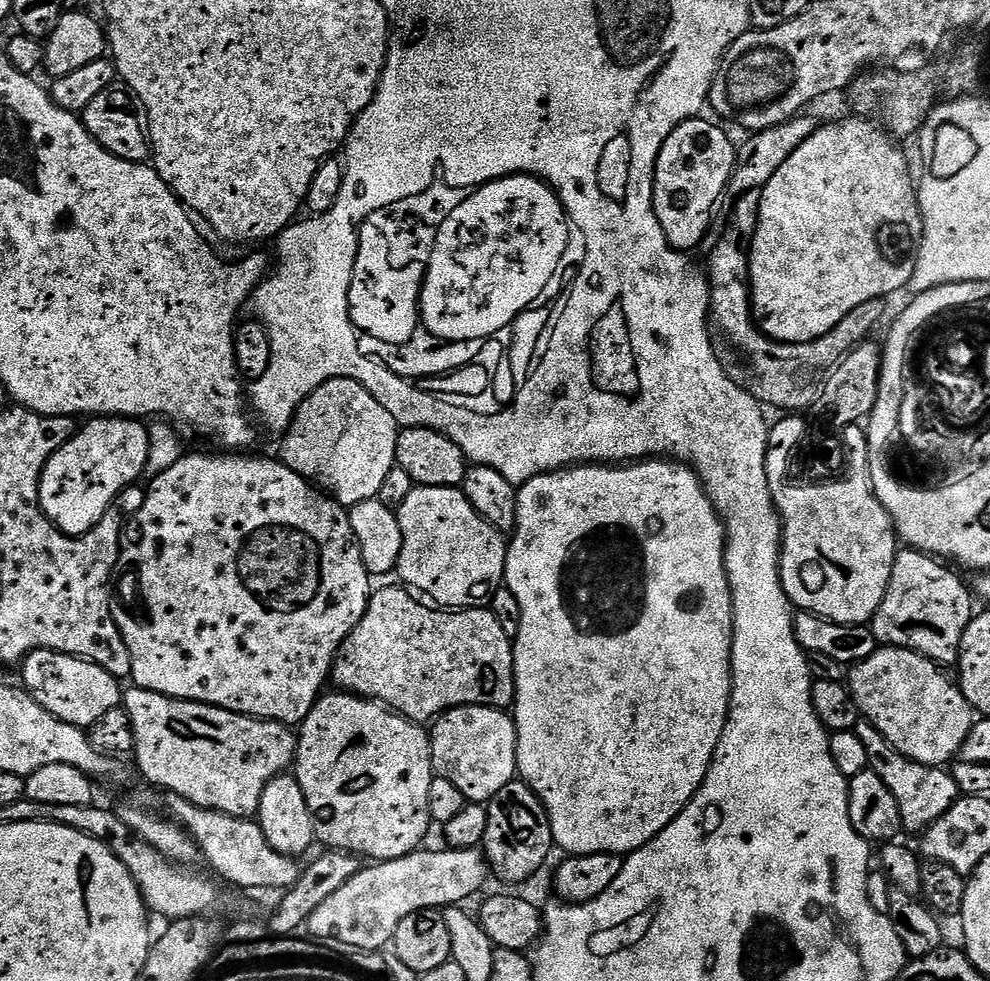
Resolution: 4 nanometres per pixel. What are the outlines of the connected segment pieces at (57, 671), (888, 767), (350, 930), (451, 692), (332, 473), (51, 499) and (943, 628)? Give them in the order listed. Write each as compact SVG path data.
M40 648L24 657L23 668L24 691L32 695L38 706L67 724L87 730L91 724L98 722L98 718L102 718L102 714L110 714L110 710L121 707L121 681L102 670L102 666L91 664L89 660L81 660L79 656L67 656L48 648Z
M867 722L857 724L854 730L858 738L862 738L862 746L866 746L870 771L878 774L882 782L886 782L890 794L894 794L894 800L898 802L905 833L924 833L934 822L938 822L938 818L942 818L942 814L949 812L957 800L961 799L962 793L958 782L947 767L919 764L906 758L874 725Z
M479 847L449 848L444 852L417 850L397 860L381 860L360 872L342 890L330 894L314 914L310 914L306 928L317 941L341 940L345 949L361 948L380 952L396 938L396 927L415 912L443 910L463 905L487 880L490 869Z
M377 587L373 591L366 614L362 614L358 626L350 630L346 642L342 642L338 650L336 661L332 663L331 683L353 696L377 701L421 726L435 721L437 716L451 708L461 708L467 704L511 709L516 703L514 640L506 634L506 630L502 630L498 618L494 618L487 607L441 610L417 598L407 587L399 587Z
M327 380L325 384L318 386L318 390L314 390L314 394L307 396L302 402L302 406L296 411L296 417L292 419L292 425L288 427L287 432L283 433L284 445L281 446L278 456L287 468L297 472L303 480L307 480L309 484L323 490L333 500L338 501L339 504L343 504L345 508L350 510L358 502L375 500L379 497L386 474L390 474L390 470L397 467L396 443L400 434L401 429L398 427L397 417L392 416L390 410L386 410L386 406L382 406L382 402L378 402L378 398L374 398L374 394L370 394L368 389L362 387L356 380Z
M101 416L99 418L92 418L87 421L88 424L79 429L67 442L61 446L54 455L49 458L44 467L44 472L40 476L40 509L44 511L44 517L50 521L60 532L65 532L67 536L84 536L94 525L100 522L100 519L106 514L106 510L113 507L116 503L116 498L120 491L124 488L131 488L137 483L136 479L141 479L144 476L144 467L148 461L148 428L145 427L139 419L129 418L126 416Z
M907 546L897 551L888 589L870 621L872 632L881 645L914 650L926 658L935 660L941 666L952 666L957 663L962 636L974 617L974 596L969 585L967 588L947 567L951 568L937 557L929 556L927 552L917 552L916 549Z

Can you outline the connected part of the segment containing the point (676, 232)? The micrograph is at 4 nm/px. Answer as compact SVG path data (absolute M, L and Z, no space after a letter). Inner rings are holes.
M693 118L681 122L670 134L670 138L666 138L656 163L656 177L652 191L654 210L658 214L658 222L666 234L666 238L677 250L699 249L703 236L707 234L713 215L717 211L716 203L723 198L724 192L726 196L732 183L732 176L736 173L737 145L732 145L731 138L718 125L711 124L710 121L704 119Z

